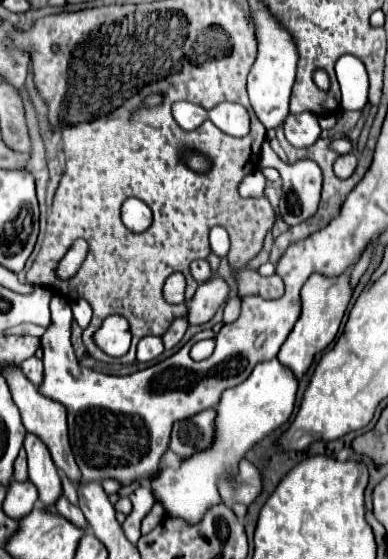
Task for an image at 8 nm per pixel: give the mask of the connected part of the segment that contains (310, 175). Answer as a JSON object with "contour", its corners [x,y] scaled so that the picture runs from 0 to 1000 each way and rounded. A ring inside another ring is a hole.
{"contour":[[[683,250],[668,275],[668,297],[711,301],[727,315],[727,354],[716,365],[716,383],[742,404],[763,404],[814,379],[830,340],[830,308],[804,286],[768,286],[758,293],[732,293],[716,279],[706,279],[693,252]]]}

